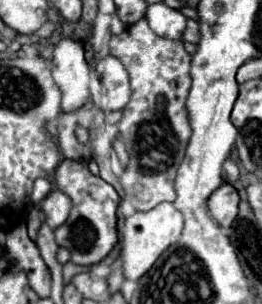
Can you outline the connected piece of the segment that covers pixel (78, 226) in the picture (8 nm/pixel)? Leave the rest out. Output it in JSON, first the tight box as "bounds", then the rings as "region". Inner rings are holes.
{"bounds":[55,160,119,266],"region":[[[63,160],[55,170],[55,182],[61,192],[73,200],[73,210],[65,224],[55,230],[55,240],[59,246],[71,252],[71,260],[81,266],[91,266],[103,260],[117,242],[117,206],[119,196],[113,186],[109,186],[99,176],[93,176],[83,162]]]}

